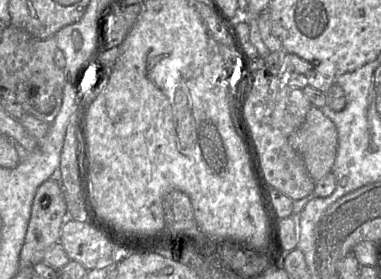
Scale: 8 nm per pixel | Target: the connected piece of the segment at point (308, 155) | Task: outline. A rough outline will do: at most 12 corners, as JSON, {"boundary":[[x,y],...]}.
{"boundary":[[311,106],[289,144],[314,182],[332,171],[335,124]]}

